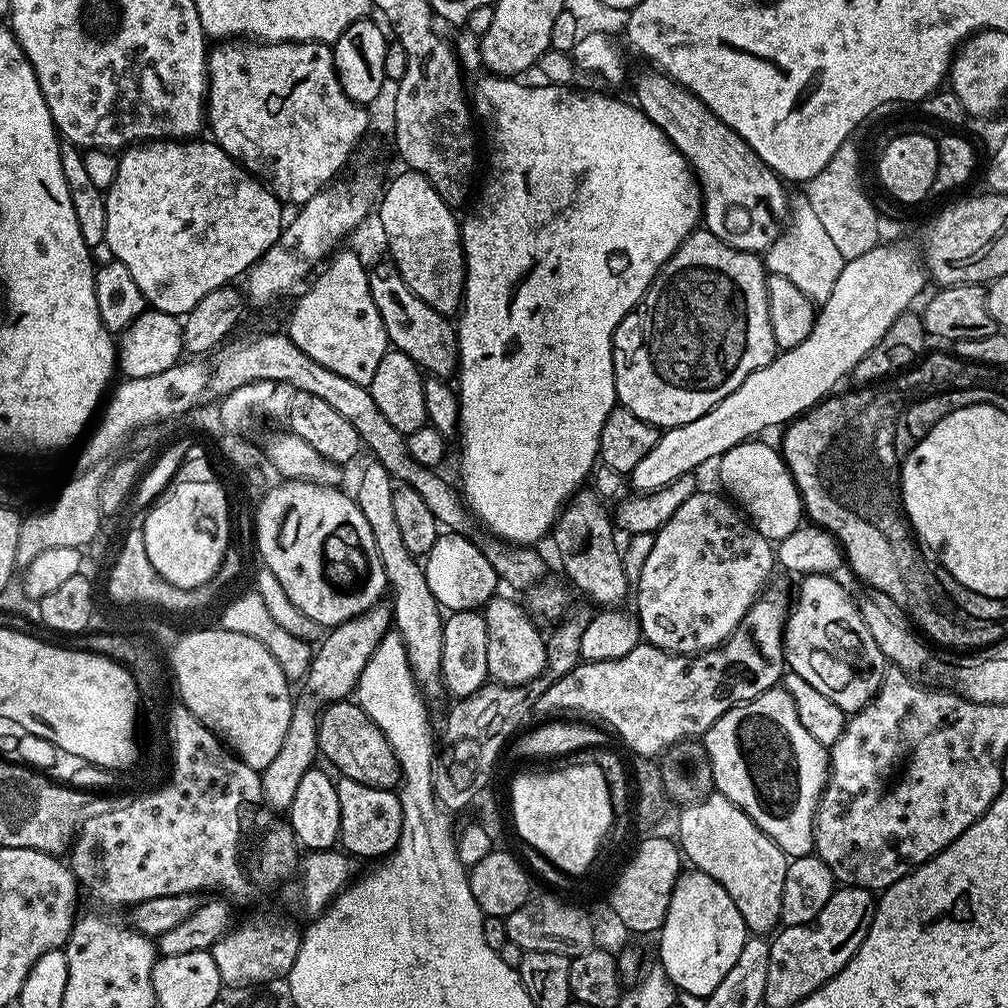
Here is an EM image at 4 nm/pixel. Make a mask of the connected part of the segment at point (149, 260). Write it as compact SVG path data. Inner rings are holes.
M189 138L186 140L136 142L123 149L119 153L119 157L120 161L118 170L114 174L114 182L108 187L104 198L106 202L104 244L112 251L109 253L114 259L122 262L122 266L126 266L126 270L130 270L134 282L138 282L138 290L142 290L145 301L155 311L165 312L177 318L183 317L185 312L194 310L194 306L198 306L198 302L202 302L202 298L206 298L206 294L210 294L210 290L218 290L231 285L235 281L232 280L235 276L243 277L248 269L262 258L262 254L266 254L266 250L270 250L270 246L274 246L274 242L278 242L280 229L286 223L286 215L284 216L283 212L285 209L282 207L281 201L277 200L268 185L261 184L247 168L241 166L233 156L226 154L226 150L219 148L211 139Z

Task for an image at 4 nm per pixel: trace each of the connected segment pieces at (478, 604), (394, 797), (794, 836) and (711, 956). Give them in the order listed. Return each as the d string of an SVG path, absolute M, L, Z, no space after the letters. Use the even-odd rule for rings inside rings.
M458 532L437 535L434 546L422 560L430 594L434 594L441 609L448 612L483 609L498 592L498 577L494 566L490 566L490 562L484 557L483 547L479 543L471 544L468 539L467 535Z
M343 778L336 780L336 793L340 811L339 847L353 857L384 856L387 852L389 855L400 842L404 821L404 806L400 804L399 795L387 788L366 786Z
M777 686L758 694L753 700L735 704L708 728L702 743L715 791L741 808L784 851L785 856L809 855L816 843L816 808L828 783L830 752L812 737L806 726L802 726L798 710L794 710L794 698L790 698L788 691Z
M684 870L670 894L670 906L658 933L658 964L683 995L685 992L688 996L707 998L734 966L749 937L746 922L742 914L738 914L738 906L734 906L734 898L730 898L710 874Z

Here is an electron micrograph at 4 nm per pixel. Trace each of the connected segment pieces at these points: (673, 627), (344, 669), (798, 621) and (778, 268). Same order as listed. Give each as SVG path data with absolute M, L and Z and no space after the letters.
M698 490L693 496L686 498L682 502L682 506L678 506L678 510L674 510L674 514L670 514L668 521L651 537L652 545L649 546L648 553L645 554L644 561L640 564L640 577L637 580L635 577L634 580L634 600L636 596L636 612L634 611L634 616L640 625L640 635L647 643L653 644L654 647L660 648L664 652L690 656L697 652L708 652L711 648L716 648L723 644L729 636L732 636L746 614L746 610L756 601L756 597L769 583L768 575L771 574L772 568L774 569L773 541L766 539L755 528L751 520L742 515L741 509L727 495L721 494L719 491L716 492Z
M384 604L367 608L361 616L350 618L336 628L331 629L319 641L311 659L311 667L306 675L309 696L304 696L292 705L290 726L286 726L286 738L282 738L282 746L278 754L274 754L274 762L260 772L260 785L264 795L264 804L269 809L286 810L294 802L294 794L298 791L298 782L302 782L302 774L313 767L318 760L318 726L322 706L335 704L337 700L349 699L356 691L356 683L366 662L374 654L381 638L391 629L391 609Z
M835 575L805 576L799 582L800 593L795 593L794 603L784 621L784 662L798 678L806 678L814 690L826 694L844 713L859 712L872 701L876 689L886 671L886 661L874 634L866 626L860 604L852 601L852 596L836 581Z
M805 193L794 194L789 201L789 209L790 215L780 237L766 249L762 259L771 275L787 278L809 300L822 302L830 298L830 290L834 290L834 282L838 282L838 274L842 274L846 261L834 246Z

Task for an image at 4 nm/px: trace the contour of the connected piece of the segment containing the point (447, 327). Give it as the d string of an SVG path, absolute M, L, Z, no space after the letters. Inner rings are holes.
M384 258L381 264L368 268L368 285L378 306L378 314L382 314L389 345L395 351L406 354L428 376L451 377L458 368L453 321L445 313L422 302L422 298L418 298L418 294L414 294L414 290L406 286L391 259Z

